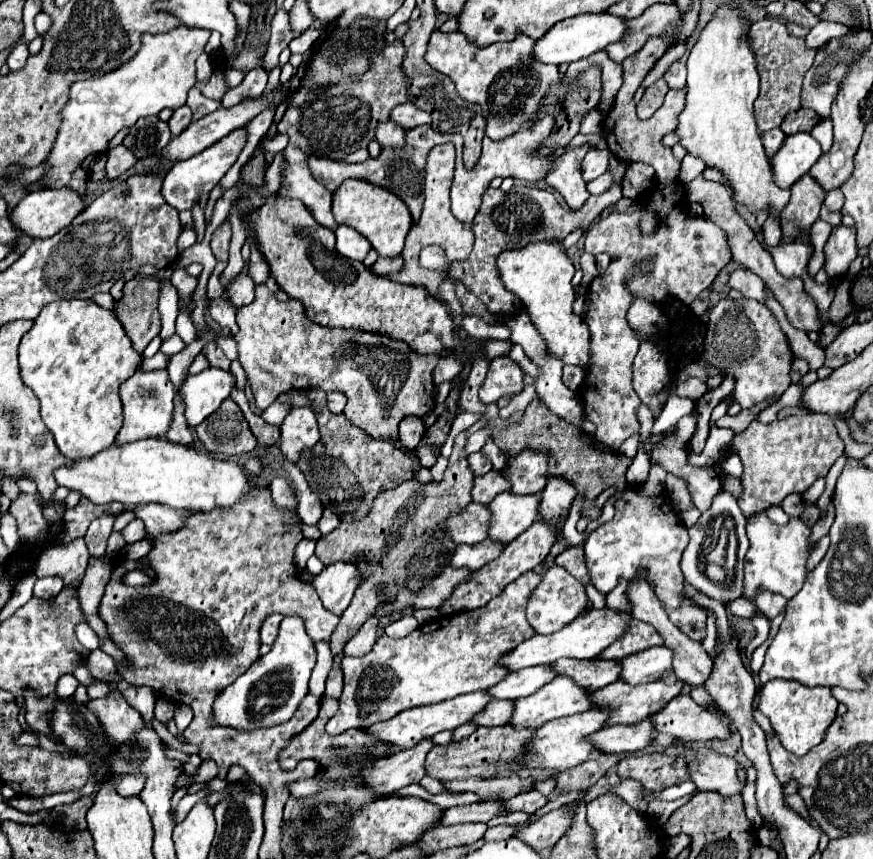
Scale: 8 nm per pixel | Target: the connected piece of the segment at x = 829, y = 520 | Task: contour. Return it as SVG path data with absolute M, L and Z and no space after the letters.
M832 502L828 506L828 513L825 516L820 516L819 520L811 529L809 538L810 544L816 544L824 535L829 533L830 527L834 521L834 506Z

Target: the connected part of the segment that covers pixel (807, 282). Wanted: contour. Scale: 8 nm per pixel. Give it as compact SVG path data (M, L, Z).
M804 275L802 277L804 279L804 287L806 287L806 291L816 299L816 303L818 303L818 309L820 309L820 313L822 313L822 323L828 323L828 307L830 307L830 303L832 303L832 297L834 297L834 289L826 283L826 285L818 285L812 277L808 277L808 275Z

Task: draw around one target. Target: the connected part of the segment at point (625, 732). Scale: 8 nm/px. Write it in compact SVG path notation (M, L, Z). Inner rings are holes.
M644 719L636 725L602 727L600 731L596 731L596 735L592 735L592 743L596 743L596 751L606 755L634 753L650 745L654 733L656 729L652 727L650 719Z

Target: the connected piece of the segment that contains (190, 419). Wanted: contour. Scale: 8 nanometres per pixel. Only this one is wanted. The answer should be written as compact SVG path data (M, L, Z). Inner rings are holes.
M208 367L198 375L188 375L180 387L180 397L184 401L184 417L188 427L196 427L214 413L220 403L230 397L235 385L235 376L230 371Z

